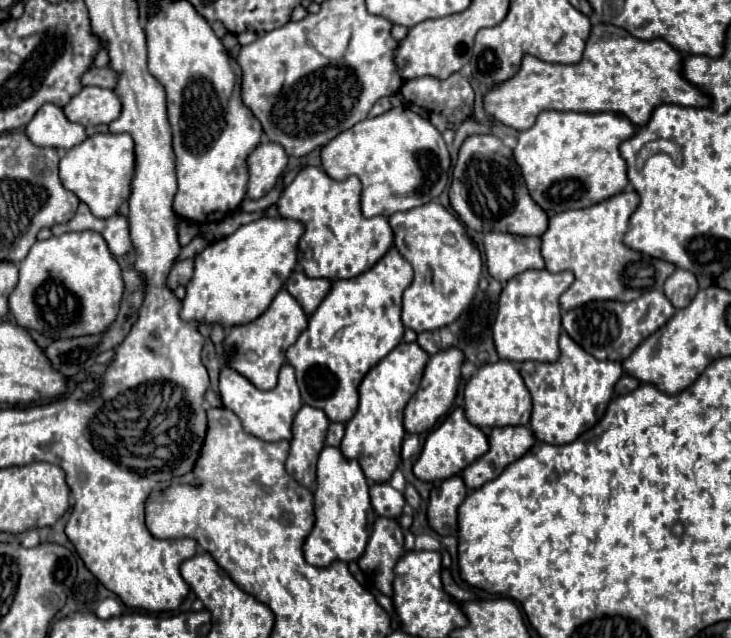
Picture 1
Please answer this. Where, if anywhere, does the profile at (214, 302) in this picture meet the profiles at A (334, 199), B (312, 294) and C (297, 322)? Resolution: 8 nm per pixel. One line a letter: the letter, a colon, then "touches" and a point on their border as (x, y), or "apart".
A: touches (301, 234)
B: touches (289, 274)
C: touches (256, 317)

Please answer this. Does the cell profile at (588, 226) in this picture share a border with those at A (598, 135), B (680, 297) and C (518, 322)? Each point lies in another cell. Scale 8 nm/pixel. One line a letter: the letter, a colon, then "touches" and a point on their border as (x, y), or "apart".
A: touches (588, 205)
B: touches (667, 278)
C: touches (567, 288)

